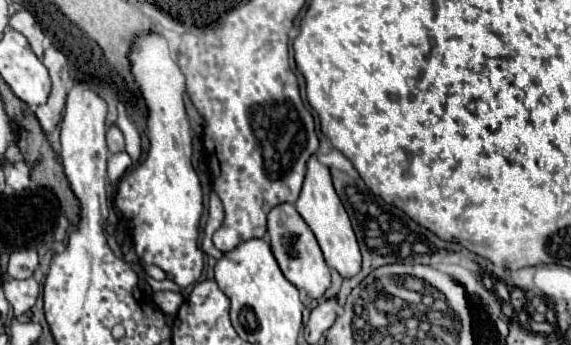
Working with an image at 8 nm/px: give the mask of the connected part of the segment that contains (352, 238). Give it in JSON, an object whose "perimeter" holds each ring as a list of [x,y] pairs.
{"perimeter":[[[314,155],[308,159],[304,187],[302,187],[300,197],[296,201],[296,209],[302,215],[302,219],[310,225],[310,229],[314,231],[314,235],[316,235],[316,239],[320,243],[320,249],[324,253],[326,263],[332,269],[336,269],[344,279],[350,279],[350,277],[358,275],[358,271],[362,267],[362,255],[360,255],[360,247],[358,247],[356,235],[352,231],[348,213],[340,205],[340,199],[336,197],[336,191],[332,187],[332,179],[330,179],[328,167],[322,165]]]}

